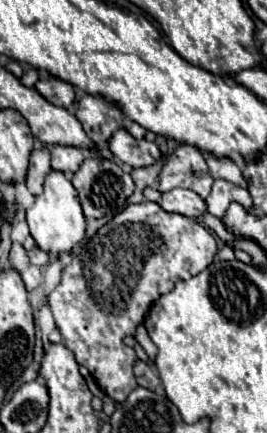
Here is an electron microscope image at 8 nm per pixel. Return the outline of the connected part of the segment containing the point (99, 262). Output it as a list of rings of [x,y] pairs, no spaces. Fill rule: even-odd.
[[[145,201],[139,205],[127,205],[119,215],[103,225],[63,269],[61,283],[47,297],[49,307],[55,315],[57,329],[61,331],[63,345],[75,353],[77,363],[89,369],[99,387],[113,401],[121,403],[133,389],[137,389],[137,381],[133,375],[133,365],[137,363],[137,357],[133,347],[127,347],[123,339],[127,335],[135,337],[137,327],[143,325],[149,307],[157,301],[157,297],[169,293],[169,289],[173,289],[177,281],[195,277],[197,273],[207,269],[213,263],[215,253],[215,239],[199,221],[181,217],[177,213],[167,213],[157,203]]]

